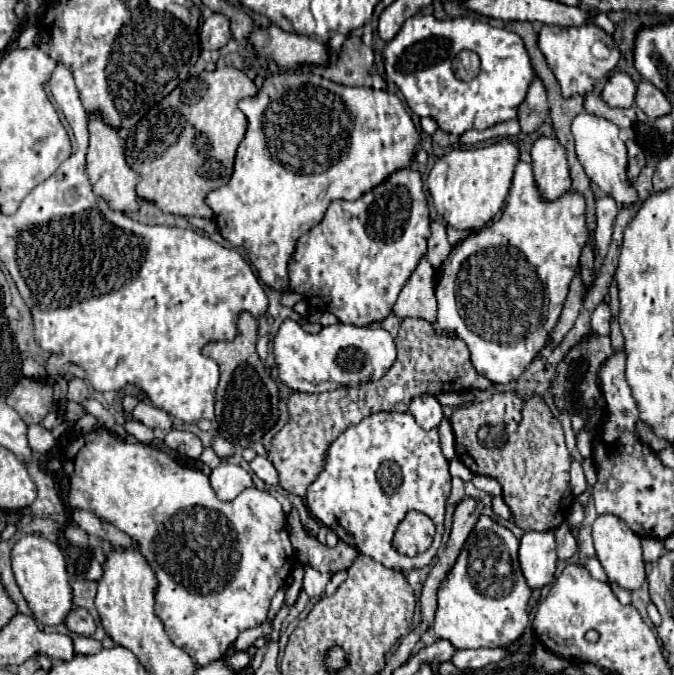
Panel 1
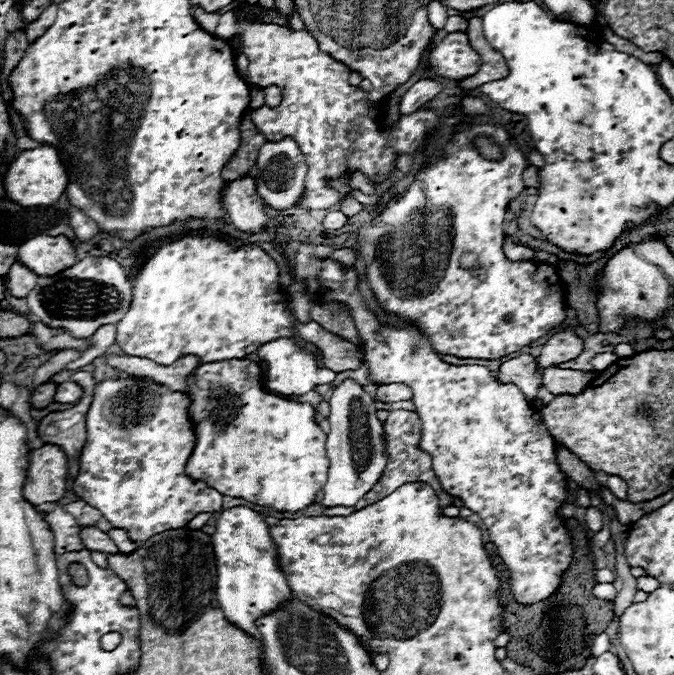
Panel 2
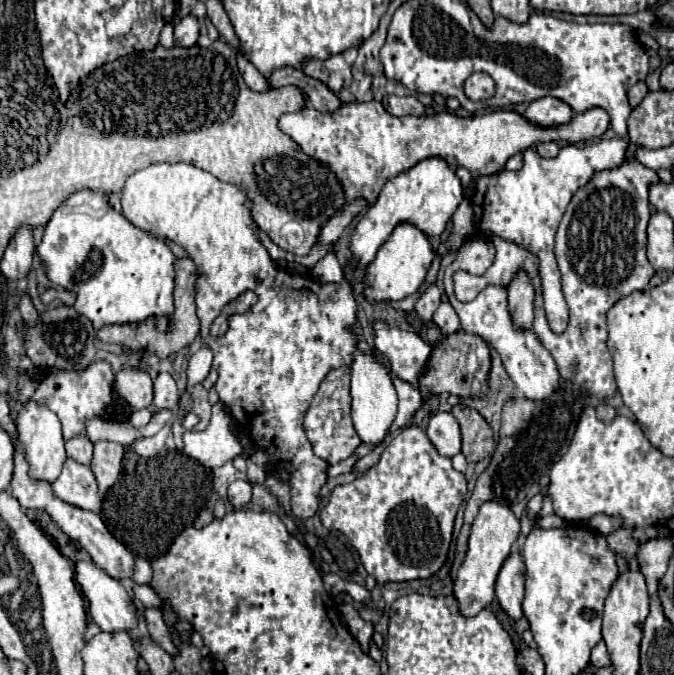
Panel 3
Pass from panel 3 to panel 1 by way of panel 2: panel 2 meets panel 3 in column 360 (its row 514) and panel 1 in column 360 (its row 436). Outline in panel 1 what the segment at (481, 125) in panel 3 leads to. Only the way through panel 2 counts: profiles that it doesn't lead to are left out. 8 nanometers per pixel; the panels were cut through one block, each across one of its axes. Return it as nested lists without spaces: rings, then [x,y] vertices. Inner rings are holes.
[[[314,72],[274,74],[264,82],[258,96],[244,98],[238,106],[248,118],[248,130],[238,146],[234,174],[228,184],[210,192],[206,202],[214,210],[220,234],[234,246],[248,250],[262,282],[274,290],[284,290],[288,288],[288,262],[298,238],[324,218],[328,204],[338,198],[356,200],[384,182],[388,174],[408,168],[422,138],[396,94],[340,86]]]

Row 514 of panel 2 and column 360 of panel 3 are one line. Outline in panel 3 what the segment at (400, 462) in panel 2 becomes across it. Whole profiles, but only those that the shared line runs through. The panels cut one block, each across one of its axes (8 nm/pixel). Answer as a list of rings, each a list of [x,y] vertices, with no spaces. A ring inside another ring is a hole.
[[[338,368],[332,370],[320,384],[306,418],[304,418],[306,436],[314,448],[314,454],[324,458],[331,465],[347,459],[360,446],[361,440],[357,435],[351,419],[350,370]]]

